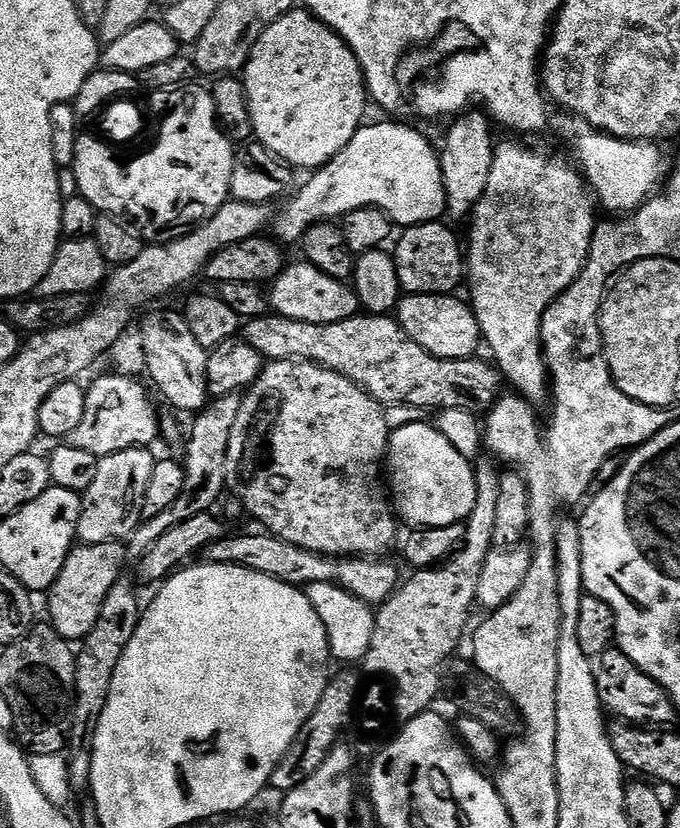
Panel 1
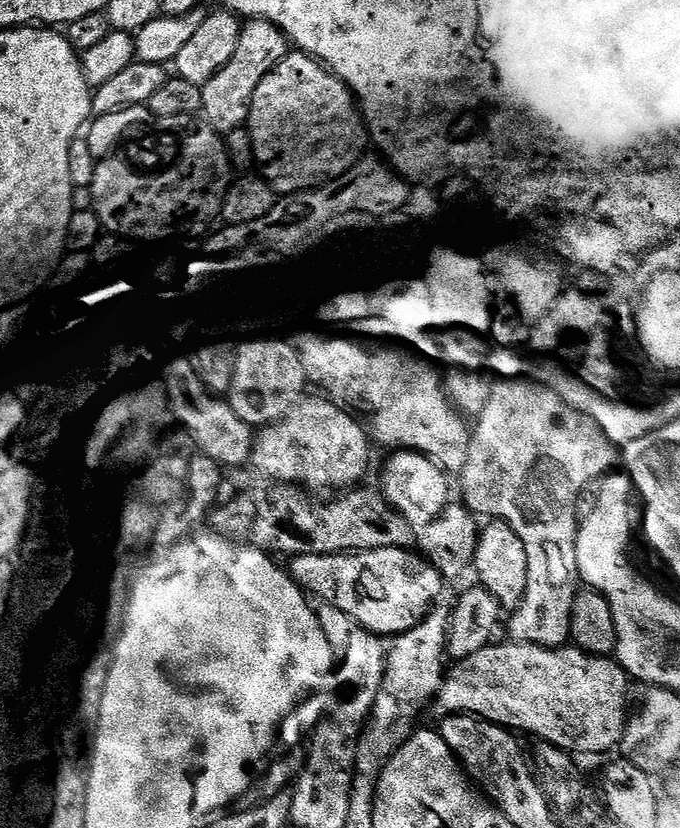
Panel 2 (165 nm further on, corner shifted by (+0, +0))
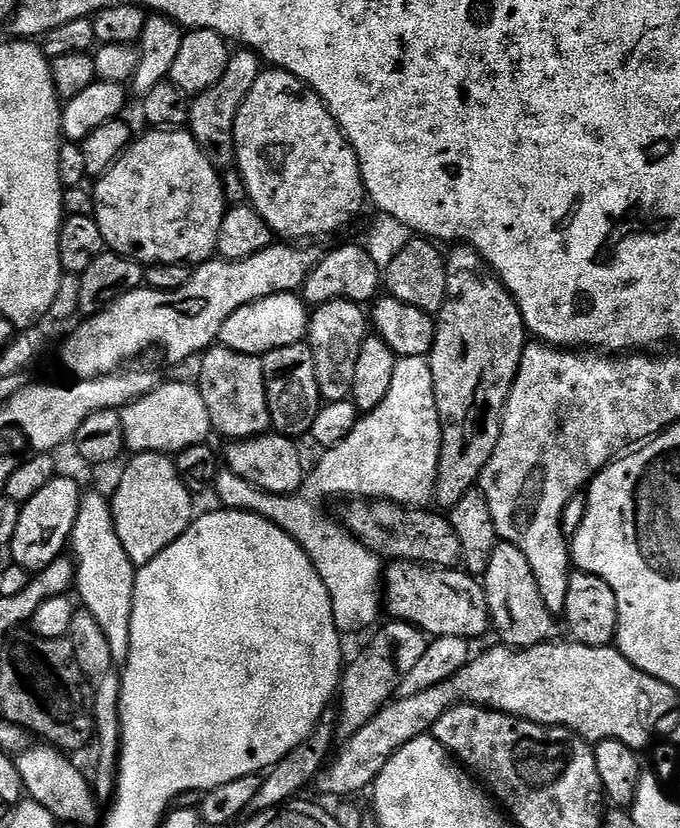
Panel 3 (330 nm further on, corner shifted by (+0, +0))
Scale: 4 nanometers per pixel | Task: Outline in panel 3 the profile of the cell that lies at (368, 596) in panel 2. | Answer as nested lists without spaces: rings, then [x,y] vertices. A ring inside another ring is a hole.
[[[410,560],[389,564],[382,572],[382,604],[391,619],[404,620],[432,638],[453,636],[472,642],[475,636],[489,631],[488,603],[484,585],[477,577],[464,570],[430,568]]]

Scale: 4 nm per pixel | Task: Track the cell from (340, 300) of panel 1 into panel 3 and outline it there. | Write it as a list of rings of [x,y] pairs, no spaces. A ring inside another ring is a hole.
[[[276,292],[273,296],[255,300],[234,310],[234,314],[222,322],[218,340],[230,350],[263,357],[264,353],[272,352],[275,348],[301,343],[308,335],[309,319],[309,305],[296,292]]]

